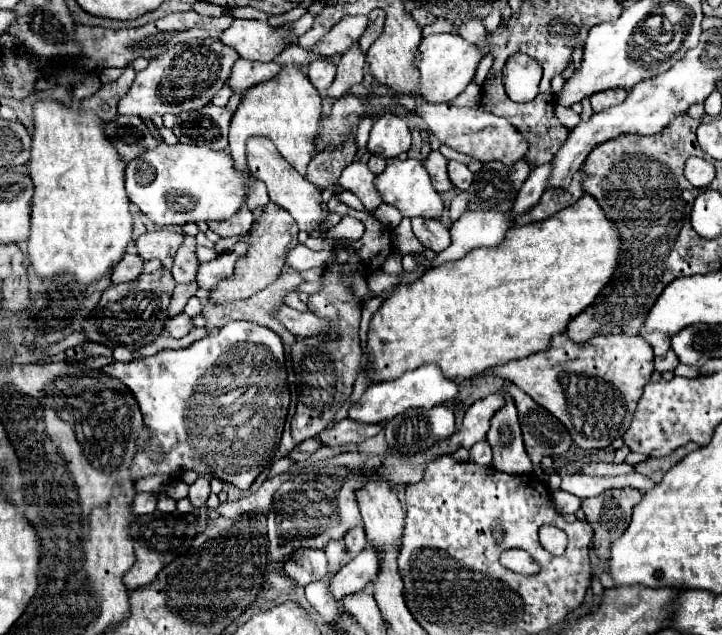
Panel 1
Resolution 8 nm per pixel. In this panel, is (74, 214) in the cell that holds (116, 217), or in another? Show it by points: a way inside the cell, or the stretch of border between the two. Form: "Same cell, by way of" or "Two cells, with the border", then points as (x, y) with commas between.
Same cell, by way of (95, 211)

